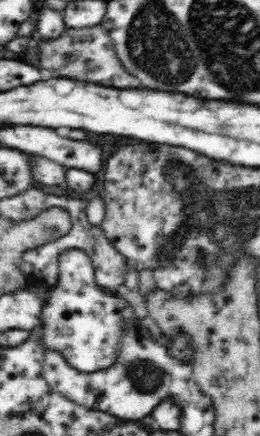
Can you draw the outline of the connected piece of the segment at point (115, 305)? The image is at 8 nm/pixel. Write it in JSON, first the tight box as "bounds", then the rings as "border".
{"bounds":[40,249,134,373],"border":[[[72,249],[59,256],[56,281],[48,288],[48,302],[40,310],[40,344],[46,351],[60,352],[70,368],[96,373],[114,366],[124,320],[134,317],[130,304],[116,290],[105,292],[95,277],[86,251]]]}

